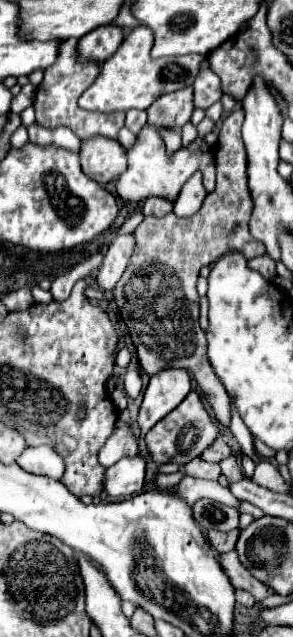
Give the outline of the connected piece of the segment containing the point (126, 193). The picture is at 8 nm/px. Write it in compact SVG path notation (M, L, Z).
M145 125L137 135L135 145L127 151L127 171L117 179L117 195L123 201L145 201L149 197L163 197L171 203L177 201L185 181L197 171L203 175L203 185L207 191L215 189L215 149L209 147L201 137L197 137L189 147L167 155L165 143L155 127Z

